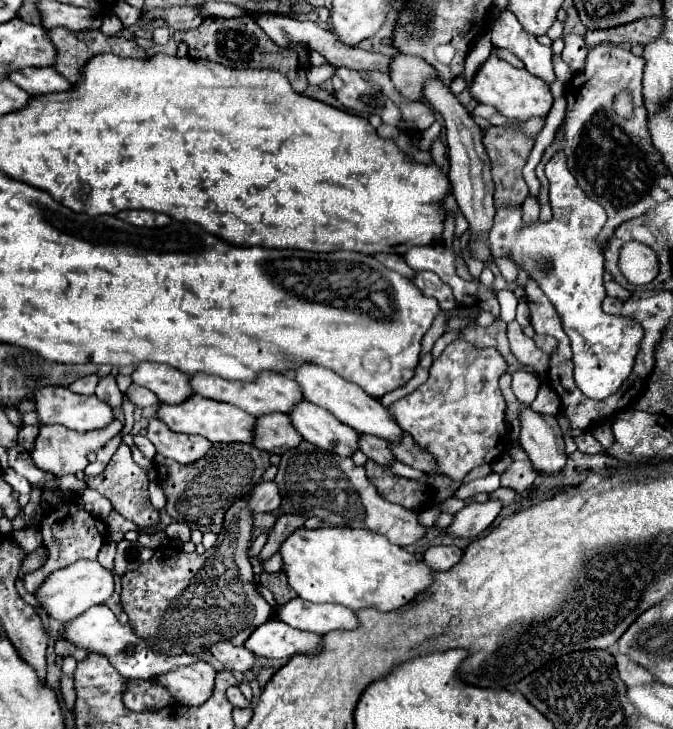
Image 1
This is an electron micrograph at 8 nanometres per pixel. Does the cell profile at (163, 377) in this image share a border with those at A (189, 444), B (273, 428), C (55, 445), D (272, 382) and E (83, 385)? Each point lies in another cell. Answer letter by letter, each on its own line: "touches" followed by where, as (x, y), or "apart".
A: apart
B: apart
C: apart
D: touches (190, 384)
E: apart

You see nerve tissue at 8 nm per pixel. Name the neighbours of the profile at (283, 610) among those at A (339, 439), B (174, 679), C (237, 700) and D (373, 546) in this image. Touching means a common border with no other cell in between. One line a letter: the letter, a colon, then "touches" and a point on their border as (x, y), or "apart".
A: apart
B: apart
C: apart
D: touches (326, 602)

